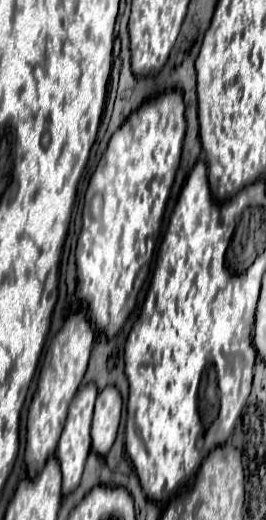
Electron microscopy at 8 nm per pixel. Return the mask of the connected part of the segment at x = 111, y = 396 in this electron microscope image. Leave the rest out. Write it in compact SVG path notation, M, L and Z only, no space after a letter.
M109 385L103 391L99 391L95 415L93 415L91 441L93 441L93 451L101 457L105 457L115 443L119 421L121 421L121 407L123 401L117 387Z

